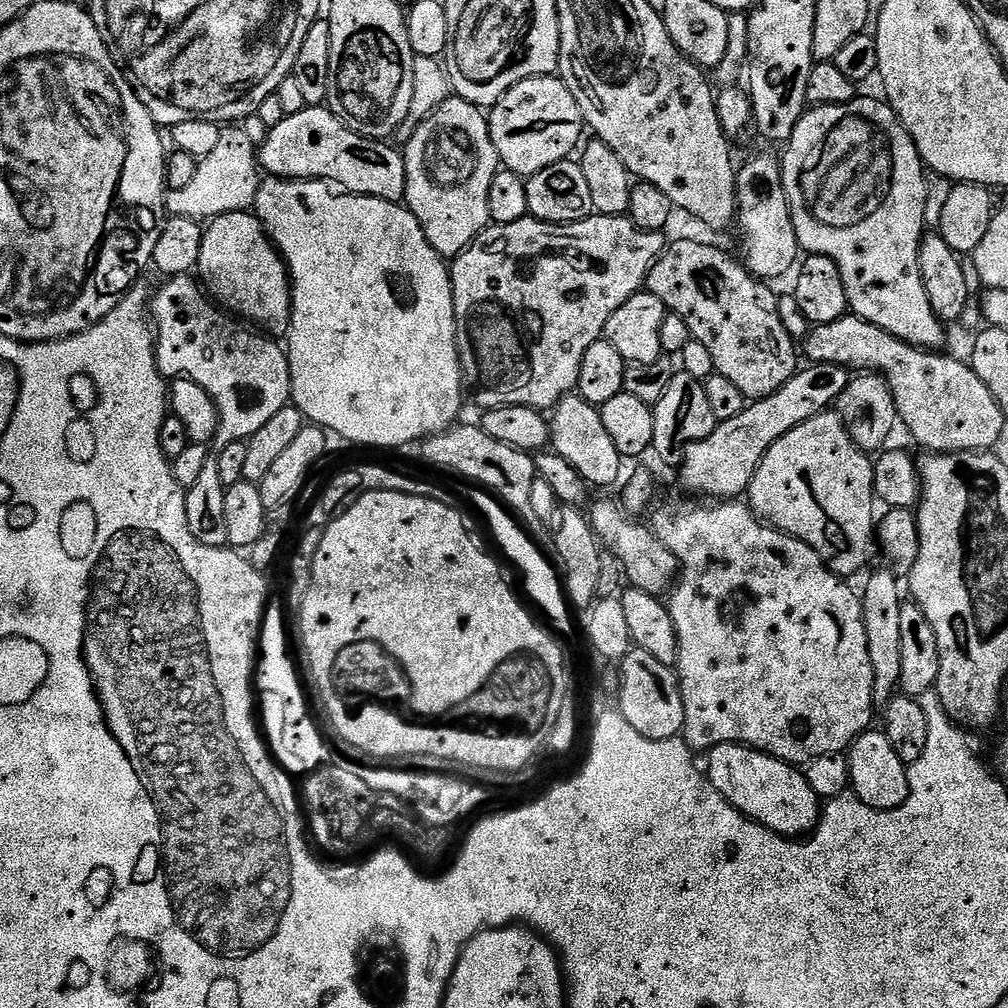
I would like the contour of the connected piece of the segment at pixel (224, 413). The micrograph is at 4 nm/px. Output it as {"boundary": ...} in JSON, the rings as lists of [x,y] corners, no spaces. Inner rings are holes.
{"boundary":[[[191,275],[171,277],[151,297],[156,365],[166,378],[198,382],[198,386],[216,401],[216,409],[220,411],[217,445],[239,440],[246,442],[258,434],[278,410],[289,407],[292,371],[288,365],[288,353],[272,341],[275,339],[271,335],[245,326],[223,307],[213,303],[209,293],[192,279]]]}

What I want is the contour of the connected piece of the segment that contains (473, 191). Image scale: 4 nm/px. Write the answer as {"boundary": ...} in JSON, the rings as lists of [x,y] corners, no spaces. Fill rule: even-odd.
{"boundary":[[[452,94],[442,106],[435,108],[421,124],[415,125],[412,137],[402,148],[404,164],[408,168],[406,206],[423,226],[430,246],[442,257],[455,258],[471,246],[473,240],[489,227],[490,188],[497,172],[501,171],[500,155],[490,138],[487,115],[476,105]]]}

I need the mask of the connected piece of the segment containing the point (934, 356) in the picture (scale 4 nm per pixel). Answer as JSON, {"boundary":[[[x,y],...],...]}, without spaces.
{"boundary":[[[846,314],[842,318],[838,318],[829,324],[815,325],[809,331],[806,339],[802,344],[802,352],[809,356],[809,361],[812,364],[836,364],[839,368],[846,368],[849,370],[863,370],[868,374],[875,374],[882,376],[884,381],[888,383],[888,389],[892,391],[894,398],[894,406],[896,407],[896,414],[901,425],[908,427],[908,432],[921,444],[922,447],[928,448],[929,453],[932,454],[951,454],[953,452],[982,452],[985,450],[995,449],[995,444],[999,442],[1000,435],[1004,432],[1004,420],[1006,420],[1006,413],[998,406],[998,402],[993,398],[992,392],[982,382],[982,378],[978,378],[978,374],[967,363],[964,364],[960,360],[955,360],[952,356],[940,356],[939,351],[925,350],[923,348],[913,348],[911,344],[905,344],[903,340],[898,339],[897,336],[891,336],[886,330],[882,330],[878,326],[874,326],[870,322],[863,320],[861,316],[855,314]]]}

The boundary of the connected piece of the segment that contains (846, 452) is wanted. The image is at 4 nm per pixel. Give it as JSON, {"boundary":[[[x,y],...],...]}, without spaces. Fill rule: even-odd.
{"boundary":[[[827,415],[815,416],[778,438],[760,460],[746,493],[747,503],[761,521],[809,544],[820,555],[831,571],[841,578],[849,578],[868,560],[868,551],[874,548],[874,520],[872,524],[873,461],[848,437],[839,418],[827,420]]]}

